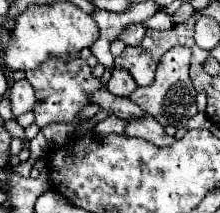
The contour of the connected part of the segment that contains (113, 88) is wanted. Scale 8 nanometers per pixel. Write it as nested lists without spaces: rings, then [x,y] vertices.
[[[113,69],[113,75],[107,81],[107,91],[111,91],[117,97],[129,97],[135,89],[137,85],[125,69]]]

